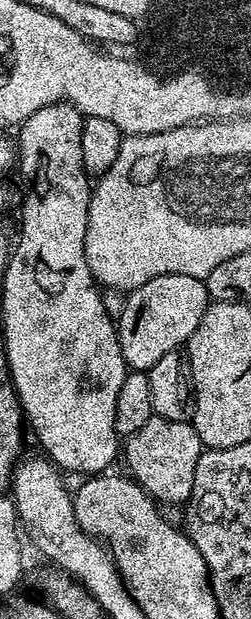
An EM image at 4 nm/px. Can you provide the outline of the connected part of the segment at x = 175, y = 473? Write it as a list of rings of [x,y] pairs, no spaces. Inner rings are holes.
[[[157,415],[148,419],[148,423],[144,423],[136,435],[124,441],[124,461],[126,457],[129,476],[163,506],[181,506],[189,502],[196,479],[196,463],[202,452],[202,440],[191,422],[173,421]]]

